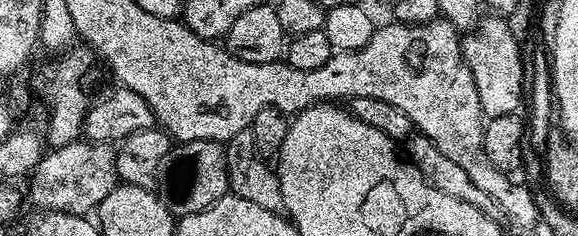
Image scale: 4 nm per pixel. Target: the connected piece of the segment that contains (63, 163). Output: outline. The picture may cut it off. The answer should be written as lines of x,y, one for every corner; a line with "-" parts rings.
75,142
47,151
32,173
35,202
46,212
67,212
73,216
93,213
120,180
115,171
116,152
112,149
93,142

